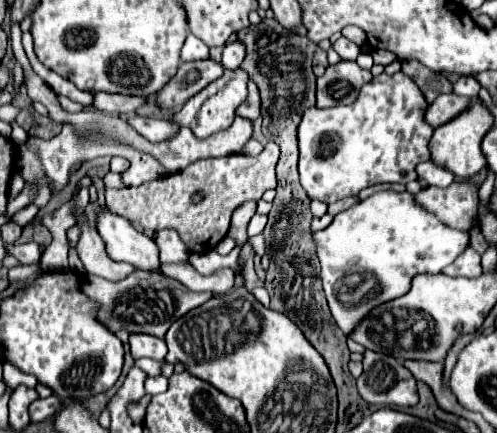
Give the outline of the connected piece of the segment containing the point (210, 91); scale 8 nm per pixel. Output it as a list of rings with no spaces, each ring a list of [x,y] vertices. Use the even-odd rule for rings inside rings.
[[[242,69],[236,71],[224,71],[224,75],[220,79],[216,79],[212,85],[208,85],[206,89],[202,89],[196,97],[192,97],[182,109],[180,113],[174,115],[174,121],[182,127],[190,127],[192,133],[198,139],[206,139],[216,131],[226,129],[232,121],[234,121],[234,111],[236,107],[246,99],[246,83],[248,83],[248,73]]]

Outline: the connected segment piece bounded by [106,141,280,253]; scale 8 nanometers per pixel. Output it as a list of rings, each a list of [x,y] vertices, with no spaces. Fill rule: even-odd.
[[[272,141],[266,143],[266,149],[270,151],[262,151],[258,157],[236,153],[220,159],[202,159],[180,173],[144,183],[140,187],[108,187],[106,205],[110,211],[126,217],[138,229],[176,229],[182,241],[188,245],[190,253],[208,253],[226,237],[234,207],[240,207],[244,201],[260,199],[264,191],[276,187],[274,167],[280,149]],[[194,191],[204,191],[204,201],[198,205],[190,201]]]

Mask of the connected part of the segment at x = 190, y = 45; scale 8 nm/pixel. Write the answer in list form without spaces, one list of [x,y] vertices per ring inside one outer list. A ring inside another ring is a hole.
[[[188,35],[186,37],[186,43],[184,43],[184,47],[182,47],[182,61],[202,61],[202,59],[208,59],[210,57],[210,53],[208,53],[208,45],[202,41],[202,39],[198,39],[196,35]]]

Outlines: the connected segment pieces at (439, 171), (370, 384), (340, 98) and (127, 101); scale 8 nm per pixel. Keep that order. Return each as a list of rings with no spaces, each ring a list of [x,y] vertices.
[[[426,161],[426,163],[420,163],[418,169],[418,179],[424,179],[424,183],[428,187],[448,187],[452,181],[454,181],[454,175],[444,171],[442,167],[438,167],[436,163],[432,161]]]
[[[376,351],[364,353],[364,373],[358,377],[358,391],[372,405],[412,407],[418,403],[414,375],[398,359]]]
[[[340,61],[338,65],[330,65],[326,69],[326,73],[322,77],[318,77],[318,107],[326,109],[326,107],[334,107],[334,105],[350,105],[356,101],[362,85],[366,85],[372,79],[372,73],[358,67],[354,61]]]
[[[96,91],[92,107],[96,107],[98,111],[106,111],[106,113],[134,113],[142,103],[144,103],[142,97],[112,95],[104,91]]]

